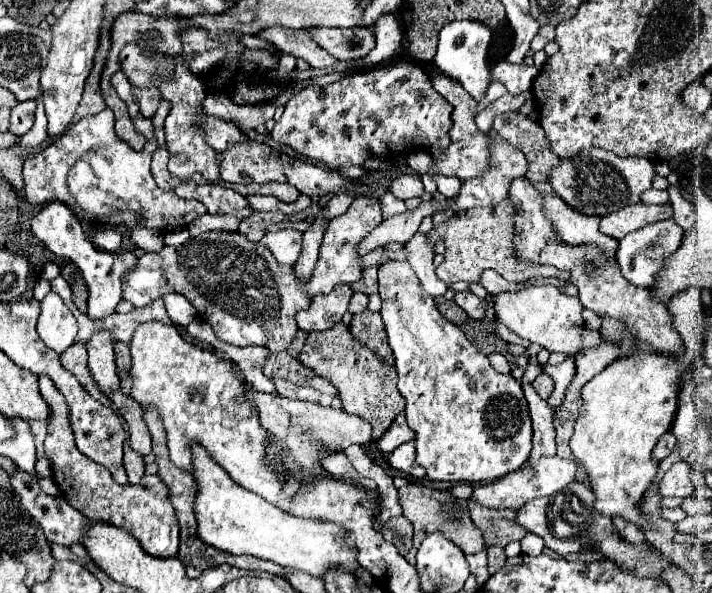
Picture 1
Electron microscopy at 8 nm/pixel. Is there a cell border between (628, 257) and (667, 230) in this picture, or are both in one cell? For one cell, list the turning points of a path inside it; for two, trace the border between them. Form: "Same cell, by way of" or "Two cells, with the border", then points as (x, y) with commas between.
Same cell, by way of (645, 237)

